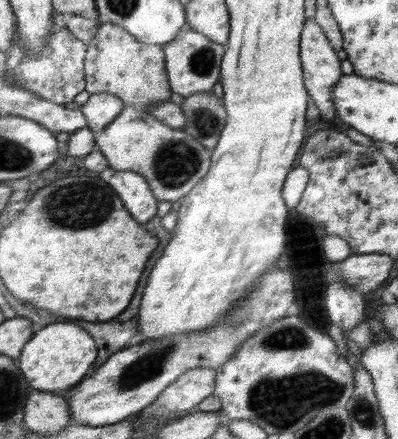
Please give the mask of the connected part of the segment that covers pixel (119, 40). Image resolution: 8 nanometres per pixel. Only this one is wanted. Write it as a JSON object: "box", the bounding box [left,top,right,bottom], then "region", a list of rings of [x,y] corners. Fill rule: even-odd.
{"box":[86,22,172,113],"region":[[[106,22],[99,26],[88,47],[86,68],[89,94],[111,93],[120,96],[125,105],[133,105],[148,113],[157,103],[170,100],[172,91],[163,46],[142,43],[126,28]]]}

